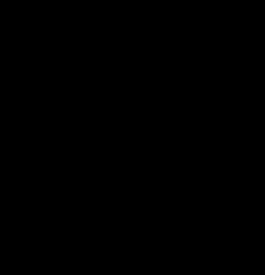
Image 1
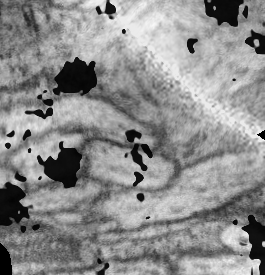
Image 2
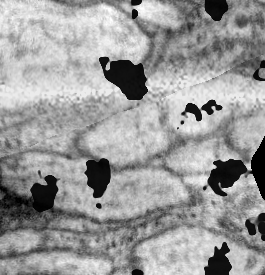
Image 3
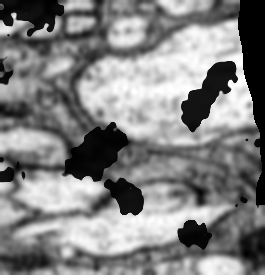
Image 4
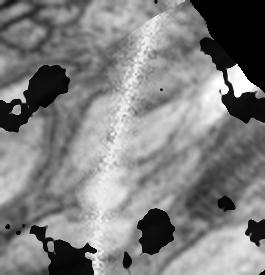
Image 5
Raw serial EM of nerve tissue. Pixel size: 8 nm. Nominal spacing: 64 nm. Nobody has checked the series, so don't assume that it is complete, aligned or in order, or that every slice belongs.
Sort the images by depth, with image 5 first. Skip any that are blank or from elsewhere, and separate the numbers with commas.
5, 2, 4, 3

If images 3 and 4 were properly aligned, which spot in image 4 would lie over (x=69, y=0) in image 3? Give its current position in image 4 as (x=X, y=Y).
(x=135, y=45)

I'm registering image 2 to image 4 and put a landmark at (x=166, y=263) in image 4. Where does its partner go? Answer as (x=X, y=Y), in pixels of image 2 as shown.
(x=178, y=235)

